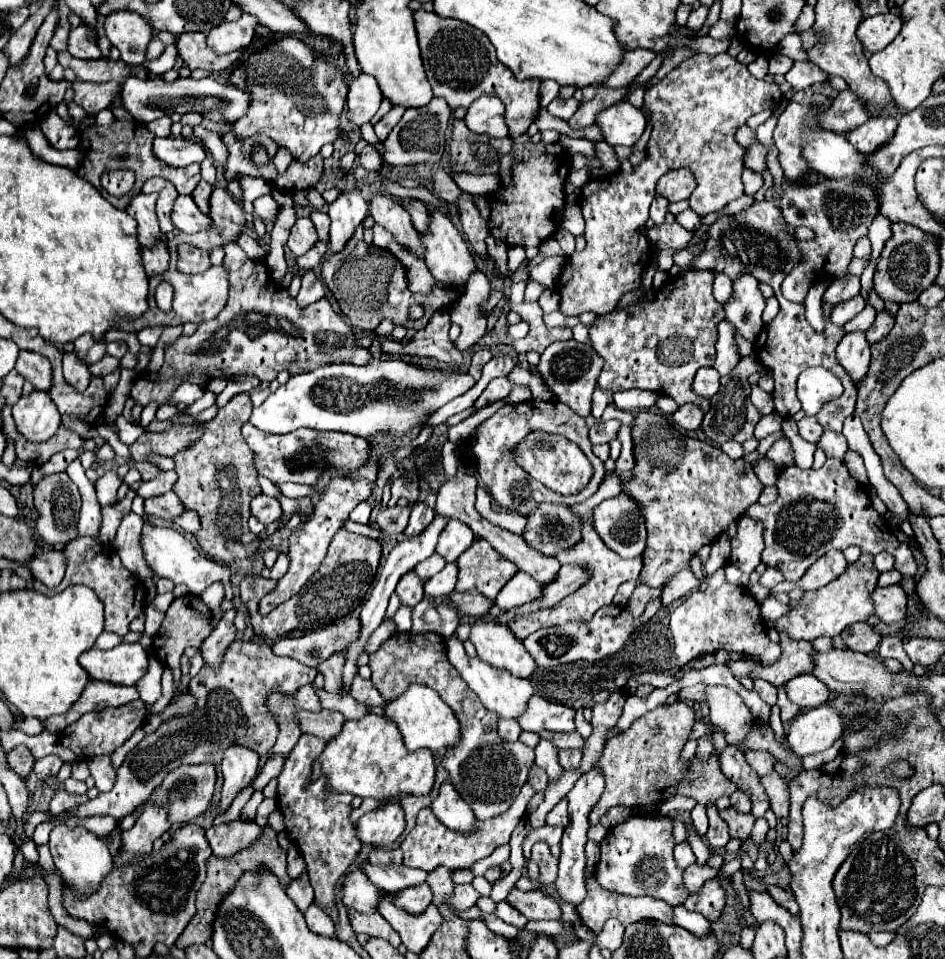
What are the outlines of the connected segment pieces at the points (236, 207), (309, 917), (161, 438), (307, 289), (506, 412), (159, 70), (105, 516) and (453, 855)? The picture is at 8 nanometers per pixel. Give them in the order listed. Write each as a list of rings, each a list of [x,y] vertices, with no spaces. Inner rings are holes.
[[[224,188],[212,190],[208,216],[212,220],[210,230],[192,234],[192,246],[208,252],[212,252],[212,248],[216,246],[226,246],[228,242],[236,242],[246,224],[242,206]]]
[[[312,904],[304,912],[304,918],[306,918],[306,924],[312,932],[316,932],[320,936],[334,936],[334,922],[316,904]]]
[[[172,426],[164,432],[144,432],[132,446],[130,454],[138,462],[146,462],[146,456],[150,452],[160,456],[174,456],[180,450],[186,450],[200,438],[202,428],[200,426]]]
[[[312,270],[302,272],[302,278],[300,280],[302,280],[302,288],[300,288],[296,300],[298,300],[298,304],[302,308],[308,306],[308,304],[312,304],[312,302],[318,302],[320,298],[324,298],[326,288],[324,288],[324,284],[320,282],[320,278]]]
[[[528,400],[528,402],[522,402],[522,404],[514,404],[514,406],[502,406],[492,418],[488,418],[486,422],[480,424],[478,432],[476,432],[476,444],[474,444],[474,454],[480,462],[478,466],[478,478],[482,480],[482,484],[490,490],[492,498],[502,506],[502,508],[510,508],[510,510],[516,510],[518,514],[526,516],[530,514],[536,504],[548,500],[548,502],[564,502],[568,506],[572,504],[578,504],[578,502],[584,502],[586,498],[590,498],[602,478],[606,476],[606,470],[604,470],[604,464],[600,458],[596,458],[592,454],[592,444],[588,440],[588,426],[586,426],[586,420],[576,416],[568,406],[564,406],[562,402],[538,402],[538,400]],[[532,430],[542,430],[542,432],[548,432],[548,434],[562,434],[566,436],[568,440],[576,442],[582,452],[588,456],[588,460],[592,462],[594,466],[594,476],[590,480],[590,484],[576,496],[562,496],[562,494],[556,494],[554,490],[548,490],[542,482],[534,480],[532,476],[528,476],[522,468],[518,468],[512,460],[514,456],[514,446],[518,442],[524,440],[526,434],[530,434]]]
[[[166,46],[164,54],[156,60],[146,60],[142,64],[152,76],[162,76],[164,72],[168,72],[170,68],[176,66],[176,46]]]
[[[128,492],[126,498],[124,498],[120,504],[116,504],[116,506],[104,506],[104,508],[102,508],[102,528],[100,528],[100,536],[98,536],[100,542],[110,544],[110,542],[114,540],[116,530],[118,530],[118,526],[120,526],[122,514],[130,512],[130,502],[132,502],[132,498],[134,498],[134,492]]]
[[[526,782],[522,786],[520,794],[516,796],[514,804],[504,814],[500,814],[494,820],[484,820],[484,822],[476,820],[476,830],[472,834],[456,834],[454,830],[448,830],[438,818],[434,818],[430,808],[420,810],[414,830],[400,844],[400,848],[404,852],[402,864],[408,866],[408,868],[420,868],[424,872],[432,872],[436,866],[446,866],[450,870],[470,868],[476,860],[490,856],[494,852],[494,848],[498,848],[498,846],[502,846],[502,844],[506,844],[510,840],[512,830],[528,816],[526,806],[528,806],[532,796],[534,796],[534,788]]]

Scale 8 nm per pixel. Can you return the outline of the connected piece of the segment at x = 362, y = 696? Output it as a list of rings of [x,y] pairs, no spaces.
[[[356,676],[352,682],[352,698],[356,702],[368,704],[368,706],[386,706],[386,700],[380,696],[380,692],[372,684],[372,680],[364,680],[360,676]]]

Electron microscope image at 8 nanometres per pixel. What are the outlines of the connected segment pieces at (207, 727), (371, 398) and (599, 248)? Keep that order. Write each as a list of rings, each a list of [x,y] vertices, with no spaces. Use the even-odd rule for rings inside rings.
[[[234,640],[232,646],[228,646],[228,650],[224,652],[224,662],[220,666],[208,666],[204,664],[202,670],[190,680],[190,692],[194,696],[198,696],[198,708],[190,718],[172,718],[164,724],[160,724],[160,728],[148,736],[142,738],[142,742],[126,756],[124,764],[118,768],[116,772],[116,784],[110,792],[106,794],[98,794],[98,798],[88,800],[86,804],[82,804],[80,808],[66,812],[62,816],[68,818],[86,818],[86,816],[94,816],[94,814],[110,814],[114,818],[124,818],[128,814],[132,814],[136,808],[140,808],[154,792],[156,786],[160,786],[160,782],[166,778],[168,772],[172,772],[174,768],[182,766],[182,764],[220,764],[222,762],[222,754],[230,744],[242,744],[252,748],[254,752],[258,752],[260,756],[266,756],[268,750],[274,746],[276,736],[278,736],[278,722],[274,718],[274,714],[268,710],[266,700],[272,692],[280,692],[280,694],[294,694],[300,686],[304,686],[306,682],[314,682],[318,670],[304,666],[300,662],[296,662],[294,658],[286,658],[286,656],[276,656],[272,652],[272,644],[268,642],[244,642],[244,640]]]
[[[372,360],[366,366],[332,364],[306,374],[296,374],[286,384],[280,384],[276,392],[254,408],[250,424],[268,434],[312,428],[356,436],[386,432],[394,440],[400,440],[440,406],[472,388],[474,382],[476,380],[470,374],[422,370],[402,360]]]
[[[694,54],[692,58],[684,60],[676,70],[672,70],[666,78],[656,82],[646,90],[644,96],[644,114],[652,122],[652,136],[646,146],[646,160],[634,166],[632,174],[616,172],[612,176],[602,178],[618,178],[616,180],[590,180],[582,188],[582,214],[585,220],[584,237],[586,239],[586,250],[572,254],[558,278],[558,294],[560,294],[560,312],[564,316],[580,316],[586,310],[592,310],[596,314],[608,314],[612,312],[620,298],[626,292],[638,290],[642,286],[642,272],[650,264],[650,238],[644,234],[646,220],[648,220],[648,208],[654,198],[656,182],[662,174],[666,174],[672,168],[690,168],[694,174],[697,186],[689,198],[690,208],[698,216],[706,216],[710,212],[722,210],[728,202],[736,200],[744,192],[744,184],[740,180],[742,168],[744,168],[744,154],[746,150],[736,144],[734,132],[754,114],[762,110],[774,110],[780,102],[782,92],[778,84],[766,84],[764,80],[754,78],[744,64],[740,64],[730,54]]]

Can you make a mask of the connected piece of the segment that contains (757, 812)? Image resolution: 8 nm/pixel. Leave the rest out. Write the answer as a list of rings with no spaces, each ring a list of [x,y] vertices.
[[[736,746],[724,748],[720,752],[720,766],[722,766],[724,776],[750,796],[754,818],[764,818],[766,810],[770,808],[768,796],[760,784],[760,776],[748,766],[744,754]]]

